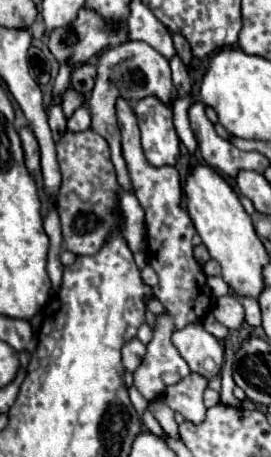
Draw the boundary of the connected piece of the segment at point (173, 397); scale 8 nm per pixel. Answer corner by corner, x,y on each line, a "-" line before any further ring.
190,373
180,383
168,387
160,401
164,401
174,411
182,413
186,421
198,425
206,417
206,407
202,403
202,393
206,387
208,387
206,379
200,379
200,375

